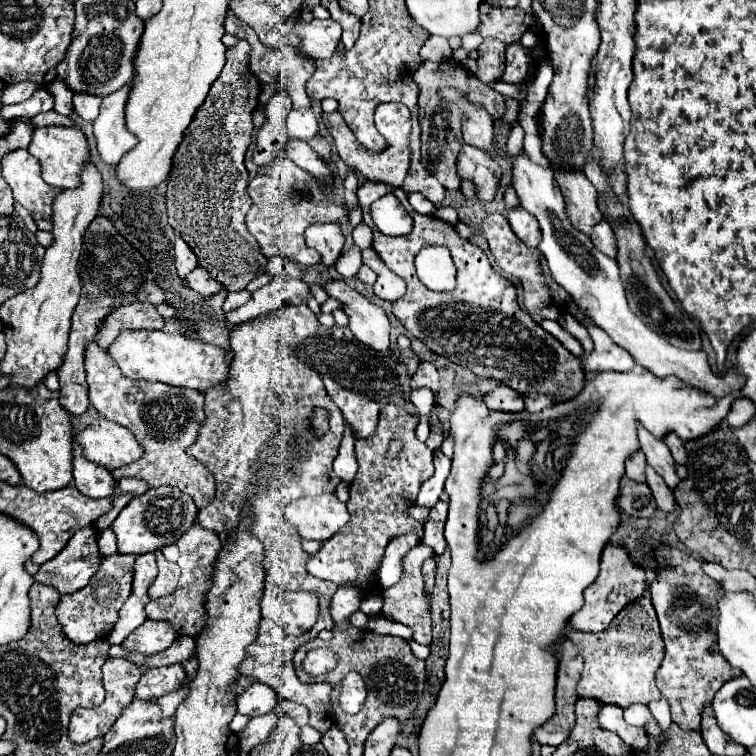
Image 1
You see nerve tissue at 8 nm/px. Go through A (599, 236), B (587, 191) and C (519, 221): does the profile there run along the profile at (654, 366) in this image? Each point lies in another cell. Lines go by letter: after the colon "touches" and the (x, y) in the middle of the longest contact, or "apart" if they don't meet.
A: touches (600, 250)
B: touches (564, 207)
C: touches (537, 223)

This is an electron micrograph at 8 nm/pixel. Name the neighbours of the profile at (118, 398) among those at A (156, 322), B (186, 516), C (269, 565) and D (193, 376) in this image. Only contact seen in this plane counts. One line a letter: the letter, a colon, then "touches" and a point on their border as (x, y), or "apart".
A: touches (100, 345)
B: touches (180, 490)
C: touches (198, 459)
D: touches (149, 380)

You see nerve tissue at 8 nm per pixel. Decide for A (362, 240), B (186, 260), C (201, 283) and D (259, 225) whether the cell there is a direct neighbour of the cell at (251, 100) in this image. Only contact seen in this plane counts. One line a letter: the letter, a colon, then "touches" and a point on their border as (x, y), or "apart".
A: apart
B: touches (189, 247)
C: touches (211, 275)
D: touches (246, 225)

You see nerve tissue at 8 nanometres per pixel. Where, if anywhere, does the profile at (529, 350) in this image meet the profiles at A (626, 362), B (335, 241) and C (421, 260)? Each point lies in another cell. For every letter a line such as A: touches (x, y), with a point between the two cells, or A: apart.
A: touches (583, 371)
B: apart
C: touches (452, 260)

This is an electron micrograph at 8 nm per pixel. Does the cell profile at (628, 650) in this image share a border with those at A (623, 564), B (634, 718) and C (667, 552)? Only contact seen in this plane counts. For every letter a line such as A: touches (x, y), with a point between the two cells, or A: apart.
A: touches (610, 621)
B: touches (636, 702)
C: touches (663, 646)

